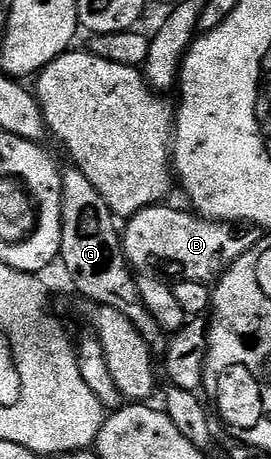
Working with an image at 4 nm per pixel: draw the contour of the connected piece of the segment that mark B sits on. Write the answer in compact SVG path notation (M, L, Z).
M167 206L141 209L126 220L127 228L122 228L123 252L136 272L154 273L159 277L182 276L189 281L211 285L231 268L235 258L247 251L246 226L217 223L213 219L204 219L194 210L178 211L175 207Z

